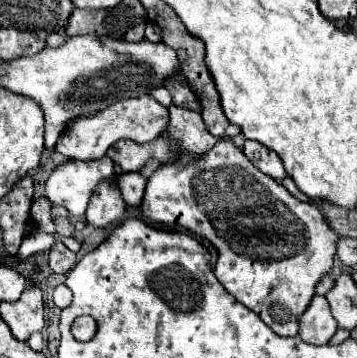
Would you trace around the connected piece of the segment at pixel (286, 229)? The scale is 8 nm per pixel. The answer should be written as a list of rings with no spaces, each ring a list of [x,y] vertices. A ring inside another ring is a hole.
[[[221,139],[207,155],[197,159],[173,153],[173,157],[159,165],[149,177],[141,209],[151,223],[177,225],[195,237],[199,235],[207,239],[219,251],[215,277],[239,303],[257,313],[277,335],[299,333],[299,317],[309,307],[315,295],[315,285],[333,269],[335,243],[341,239],[315,205],[295,199],[281,183],[263,175],[263,171],[259,171],[231,139]]]

